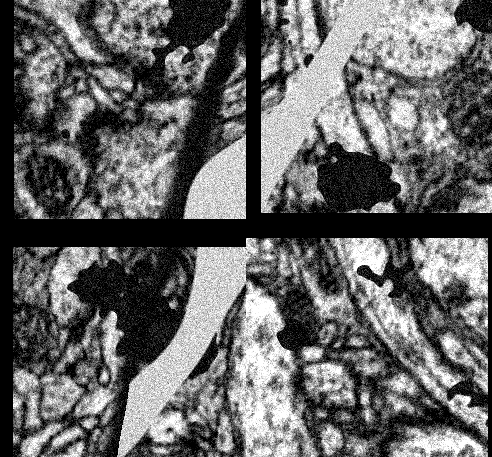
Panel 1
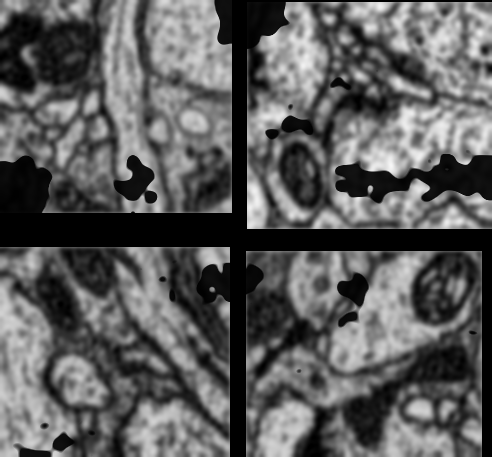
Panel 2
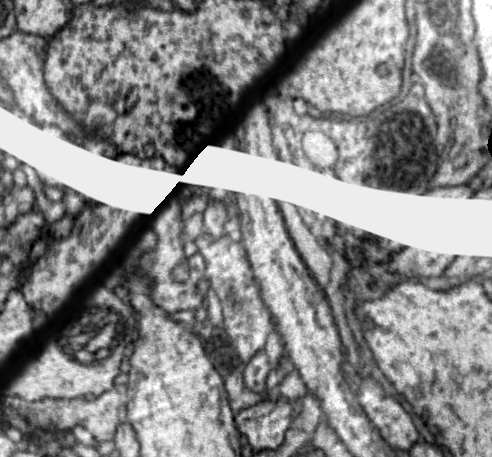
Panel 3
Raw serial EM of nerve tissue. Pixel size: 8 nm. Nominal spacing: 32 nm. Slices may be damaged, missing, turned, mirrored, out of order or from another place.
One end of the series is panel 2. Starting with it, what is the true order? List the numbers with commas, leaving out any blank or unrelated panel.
2, 1, 3

